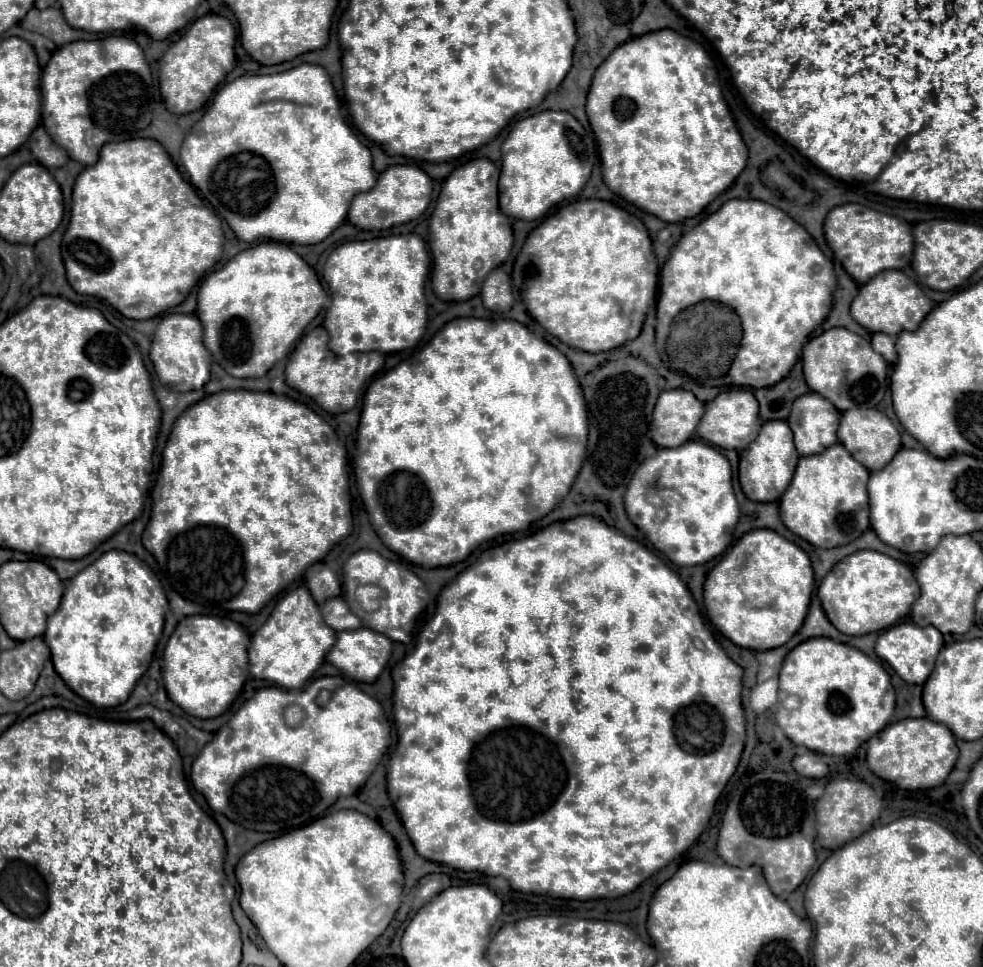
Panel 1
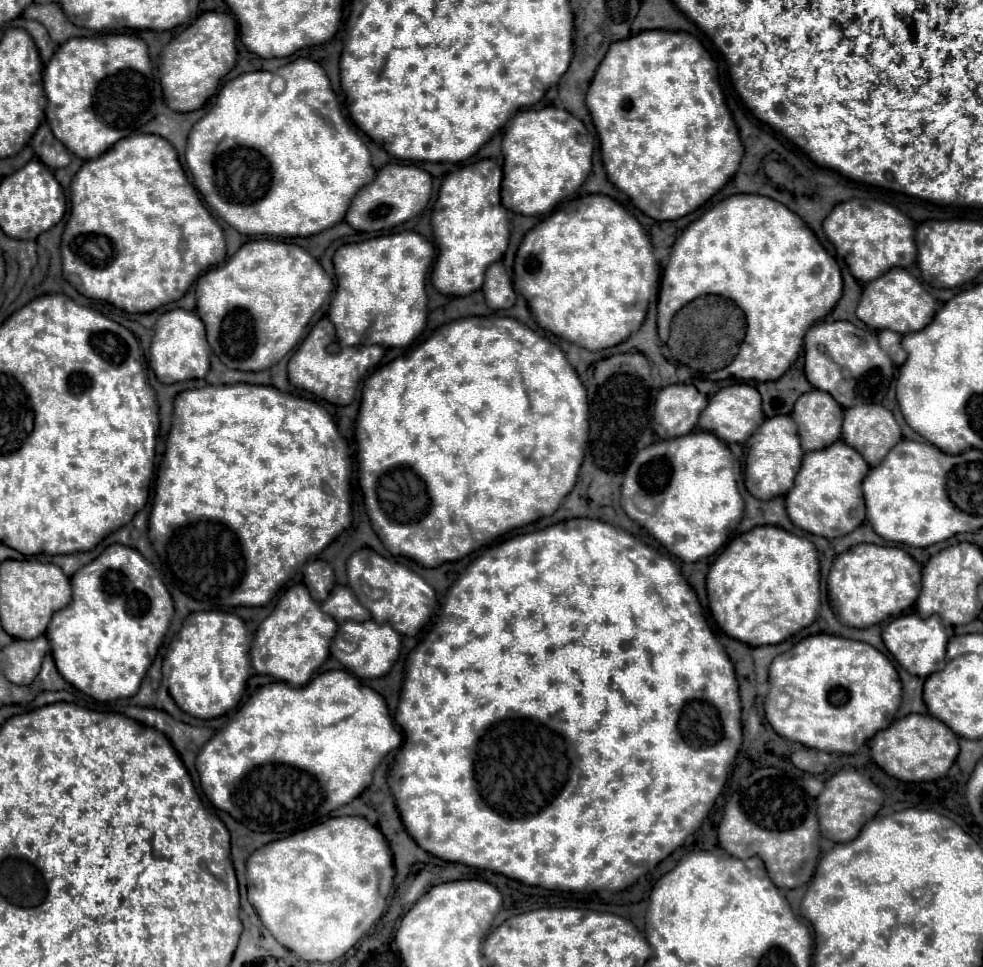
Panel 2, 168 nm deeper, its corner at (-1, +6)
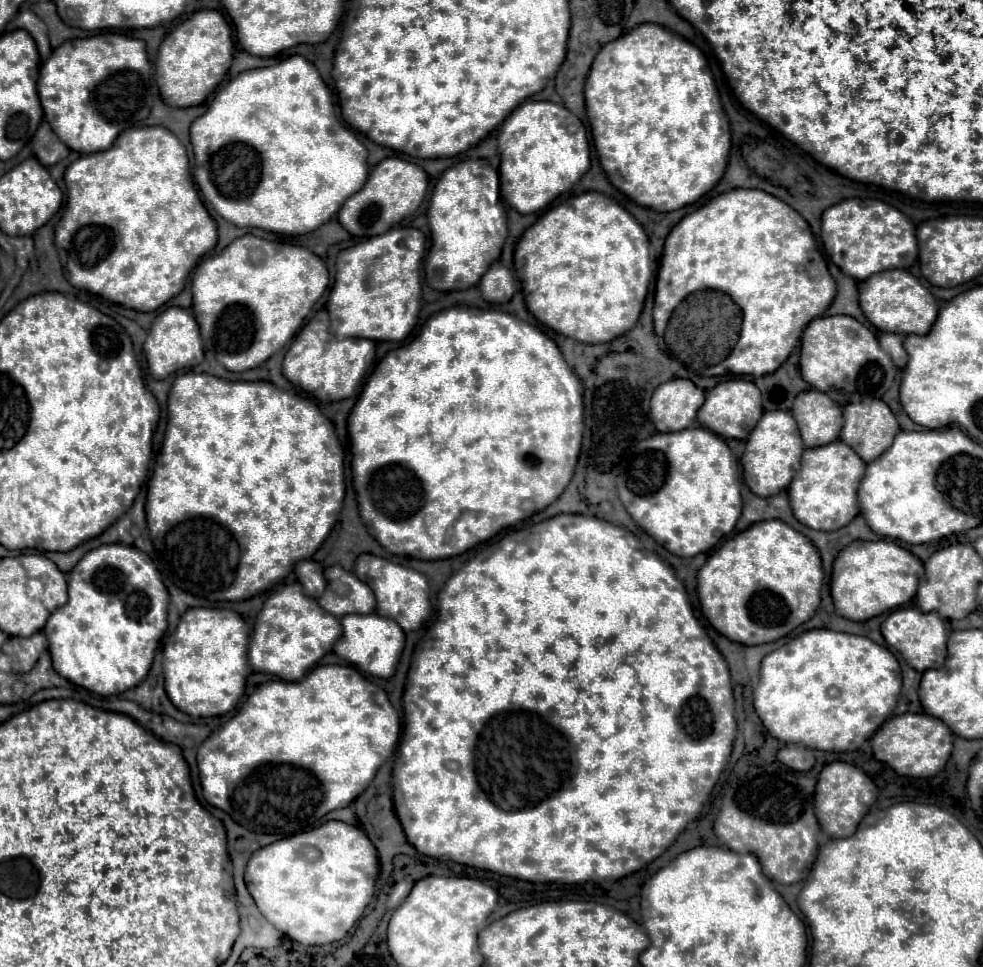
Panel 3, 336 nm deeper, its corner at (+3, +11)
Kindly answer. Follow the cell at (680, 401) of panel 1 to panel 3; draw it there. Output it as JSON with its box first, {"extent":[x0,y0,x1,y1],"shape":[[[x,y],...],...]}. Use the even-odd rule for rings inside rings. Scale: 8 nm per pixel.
{"extent":[650,379,704,433],"shape":[[[672,379],[656,387],[650,401],[650,419],[662,433],[688,429],[704,403],[704,391],[690,379]]]}

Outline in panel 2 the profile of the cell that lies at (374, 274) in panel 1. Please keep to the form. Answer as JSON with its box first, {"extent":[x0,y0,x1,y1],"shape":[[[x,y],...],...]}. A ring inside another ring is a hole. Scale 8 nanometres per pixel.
{"extent":[328,231,435,348],"shape":[[[404,231],[381,235],[358,244],[346,244],[334,254],[336,287],[328,310],[341,346],[381,345],[385,348],[408,347],[423,331],[428,316],[426,274],[434,263],[435,248],[421,234]]]}

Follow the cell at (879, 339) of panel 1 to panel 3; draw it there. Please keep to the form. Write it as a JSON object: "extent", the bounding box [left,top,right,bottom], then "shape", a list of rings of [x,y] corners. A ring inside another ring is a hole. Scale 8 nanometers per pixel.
{"extent":[880,333,908,367],"shape":[[[882,333],[880,335],[882,349],[892,357],[894,365],[898,365],[898,367],[904,367],[906,361],[908,361],[908,355],[906,355],[906,351],[902,347],[902,341],[904,341],[904,337],[898,335],[898,333]]]}

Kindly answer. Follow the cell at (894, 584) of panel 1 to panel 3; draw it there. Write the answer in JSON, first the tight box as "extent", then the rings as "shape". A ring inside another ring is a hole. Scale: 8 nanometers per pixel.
{"extent":[832,541,924,621],"shape":[[[852,541],[832,565],[832,599],[836,613],[850,621],[868,621],[914,599],[918,581],[924,575],[922,561],[892,541]]]}

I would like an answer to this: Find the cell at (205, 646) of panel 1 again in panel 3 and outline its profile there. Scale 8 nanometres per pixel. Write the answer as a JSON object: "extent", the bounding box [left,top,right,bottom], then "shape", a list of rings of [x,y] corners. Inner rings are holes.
{"extent":[162,607,250,717],"shape":[[[194,607],[188,609],[178,623],[176,633],[162,640],[162,667],[164,667],[164,683],[170,701],[184,713],[192,717],[214,717],[224,715],[236,707],[245,693],[246,677],[250,673],[248,665],[248,637],[250,629],[244,619],[230,609],[204,609]]]}

